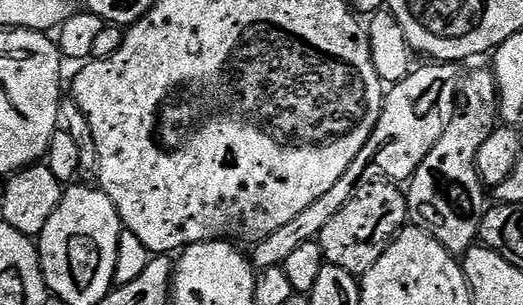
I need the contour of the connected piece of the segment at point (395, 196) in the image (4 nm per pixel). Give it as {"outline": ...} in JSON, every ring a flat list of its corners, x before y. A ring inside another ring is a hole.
{"outline":[[393,179,374,180,371,184,363,183,355,191,353,198,327,228,317,236,326,255,327,264,340,266,356,277,363,277,388,250,391,242,408,224,406,192]]}

